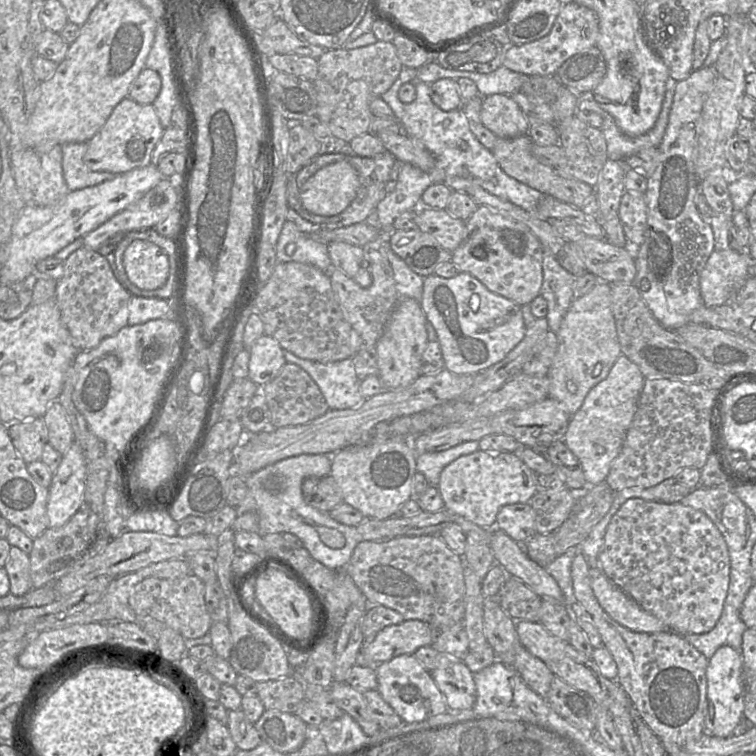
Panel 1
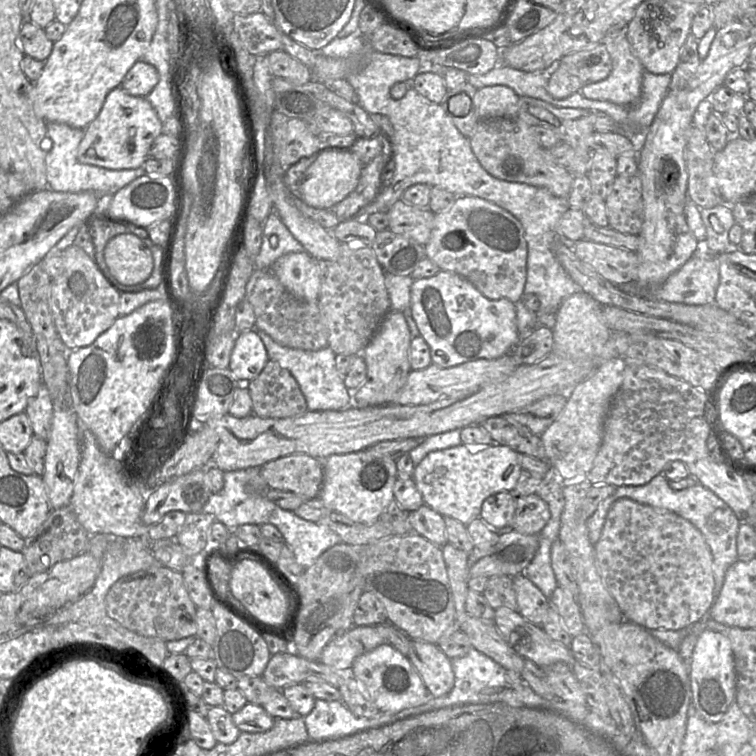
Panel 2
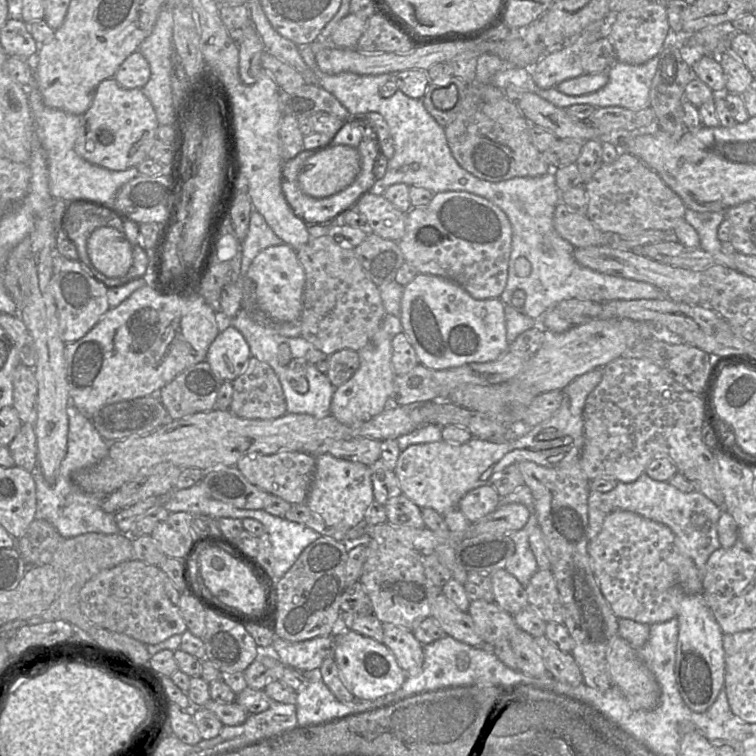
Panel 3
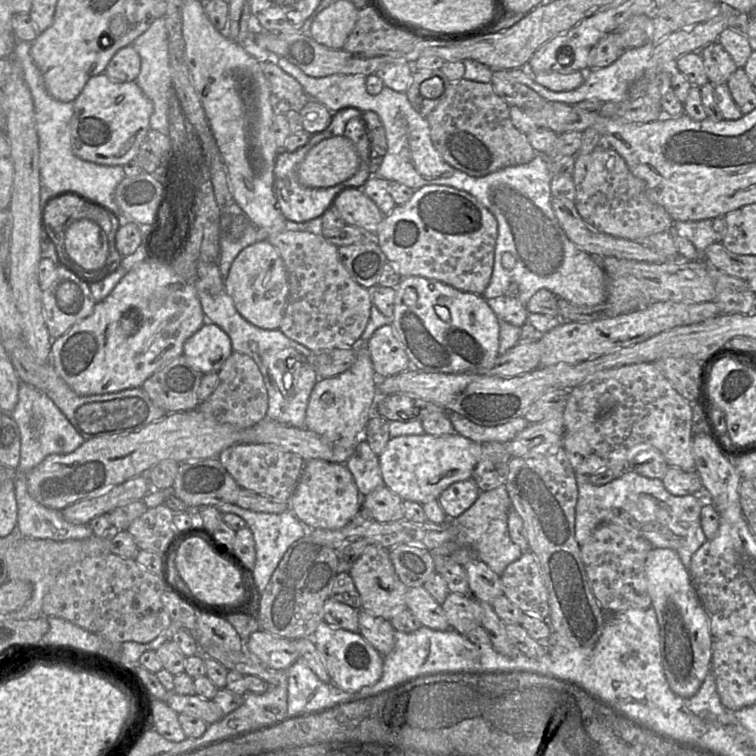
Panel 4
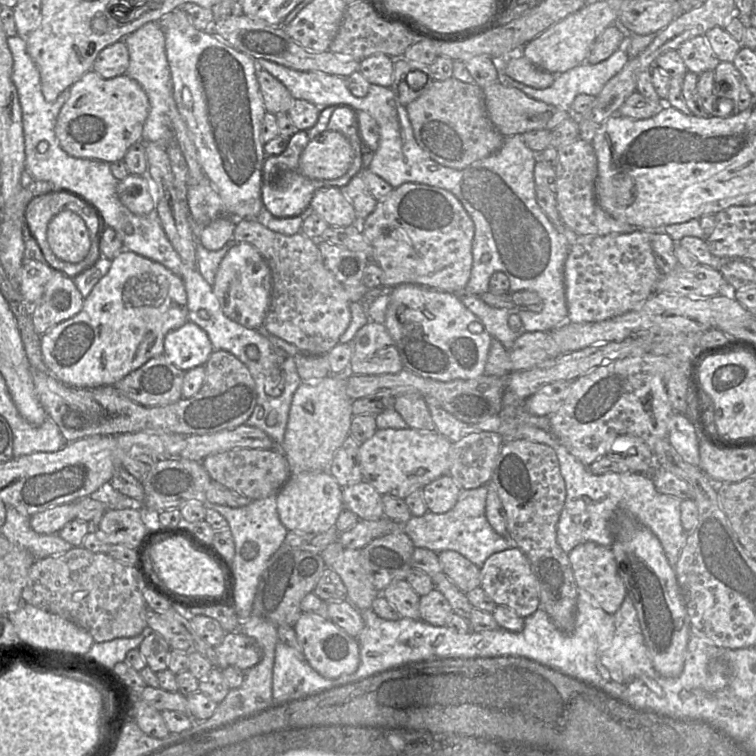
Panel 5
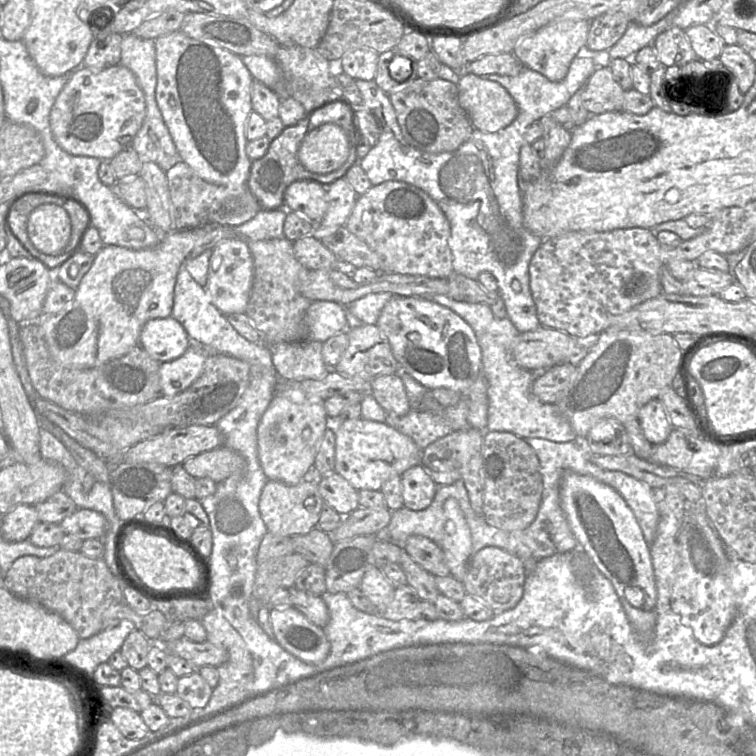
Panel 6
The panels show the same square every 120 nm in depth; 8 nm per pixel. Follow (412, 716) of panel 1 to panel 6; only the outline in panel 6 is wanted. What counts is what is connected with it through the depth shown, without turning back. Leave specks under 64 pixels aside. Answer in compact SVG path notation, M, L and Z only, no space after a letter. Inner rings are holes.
M270 607L274 640L298 659L317 664L329 654L330 642L322 627L293 607Z

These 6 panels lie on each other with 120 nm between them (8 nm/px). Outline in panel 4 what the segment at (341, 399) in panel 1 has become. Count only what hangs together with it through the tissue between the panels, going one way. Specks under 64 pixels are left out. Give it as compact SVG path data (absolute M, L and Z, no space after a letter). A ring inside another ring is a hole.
M197 291L206 322L219 326L231 340L232 350L253 359L257 364L268 394L266 419L284 425L301 428L304 425L306 408L311 391L318 381L315 370L308 365L306 357L318 354L288 338L279 329L266 330L248 322L236 309L234 301L225 291L211 294Z

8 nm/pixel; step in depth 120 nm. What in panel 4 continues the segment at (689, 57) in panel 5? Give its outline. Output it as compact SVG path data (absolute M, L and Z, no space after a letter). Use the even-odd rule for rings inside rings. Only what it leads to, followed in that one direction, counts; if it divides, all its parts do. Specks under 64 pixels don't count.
M718 42L707 44L698 53L709 82L713 85L726 84L730 75L738 68L729 53Z

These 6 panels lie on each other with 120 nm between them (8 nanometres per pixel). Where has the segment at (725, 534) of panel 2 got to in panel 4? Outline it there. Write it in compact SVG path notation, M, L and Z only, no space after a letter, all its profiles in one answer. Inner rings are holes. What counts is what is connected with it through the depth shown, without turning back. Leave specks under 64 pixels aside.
M633 470L626 471L611 482L601 486L593 485L588 476L576 473L578 500L575 512L575 538L580 546L586 542L599 525L617 524L634 530L649 541L654 548L666 548L675 551L682 564L687 569L689 568L693 554L708 540L702 530L700 515L703 505L711 502L706 502L698 494L675 496L665 488L661 479L648 478Z

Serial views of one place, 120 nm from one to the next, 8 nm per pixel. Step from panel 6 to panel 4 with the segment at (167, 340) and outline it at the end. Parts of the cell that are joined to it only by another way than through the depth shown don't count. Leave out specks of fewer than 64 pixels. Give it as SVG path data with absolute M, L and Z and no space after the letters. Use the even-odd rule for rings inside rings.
M205 322L185 341L182 357L203 374L218 373L232 352L231 340L227 333L219 326Z

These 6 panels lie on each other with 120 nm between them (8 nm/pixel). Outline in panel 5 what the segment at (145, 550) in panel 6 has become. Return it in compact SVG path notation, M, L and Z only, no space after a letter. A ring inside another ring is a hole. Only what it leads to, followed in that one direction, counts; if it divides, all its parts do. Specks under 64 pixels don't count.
M165 538L150 548L149 555L159 579L168 589L178 594L208 600L230 593L230 576L227 568L217 558L203 552L190 538Z

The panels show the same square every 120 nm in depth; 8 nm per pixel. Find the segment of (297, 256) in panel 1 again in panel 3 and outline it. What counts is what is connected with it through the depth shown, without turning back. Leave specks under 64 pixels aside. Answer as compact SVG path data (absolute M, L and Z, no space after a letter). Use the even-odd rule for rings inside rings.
M253 210L247 236L242 241L241 277L246 277L251 263L261 251L283 243L283 240L273 231L263 215Z

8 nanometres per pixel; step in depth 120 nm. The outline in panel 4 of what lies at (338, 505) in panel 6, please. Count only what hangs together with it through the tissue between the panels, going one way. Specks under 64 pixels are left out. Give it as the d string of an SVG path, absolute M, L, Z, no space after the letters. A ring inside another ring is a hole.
M382 486L363 496L361 505L370 511L372 520L385 523L404 519L402 502L397 494Z

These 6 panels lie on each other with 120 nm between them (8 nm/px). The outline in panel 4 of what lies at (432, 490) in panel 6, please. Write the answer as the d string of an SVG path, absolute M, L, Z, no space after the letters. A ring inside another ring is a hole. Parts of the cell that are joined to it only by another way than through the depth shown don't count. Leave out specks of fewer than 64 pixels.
M473 480L459 481L446 488L437 498L437 502L449 519L454 519L474 504L480 492Z

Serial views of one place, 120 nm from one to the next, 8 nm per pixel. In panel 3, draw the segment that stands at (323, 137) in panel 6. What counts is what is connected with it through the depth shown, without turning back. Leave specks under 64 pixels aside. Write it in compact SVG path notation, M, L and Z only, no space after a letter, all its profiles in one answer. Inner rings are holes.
M338 144L309 157L299 172L298 182L307 195L325 198L348 187L360 168L357 148Z

